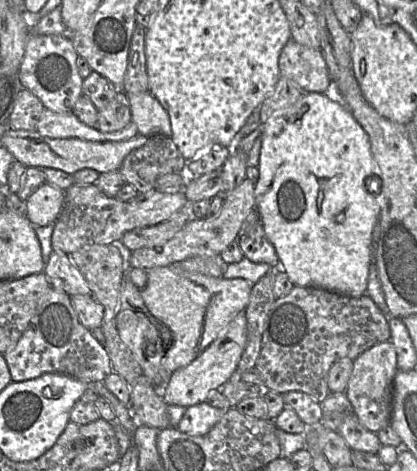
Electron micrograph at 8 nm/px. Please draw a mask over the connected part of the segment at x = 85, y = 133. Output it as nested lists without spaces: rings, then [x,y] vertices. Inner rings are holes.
[[[44,109],[36,131],[52,139],[77,138],[92,142],[126,141],[138,135],[137,126],[132,121],[122,130],[104,133],[80,122],[74,112],[56,113],[49,109]]]

